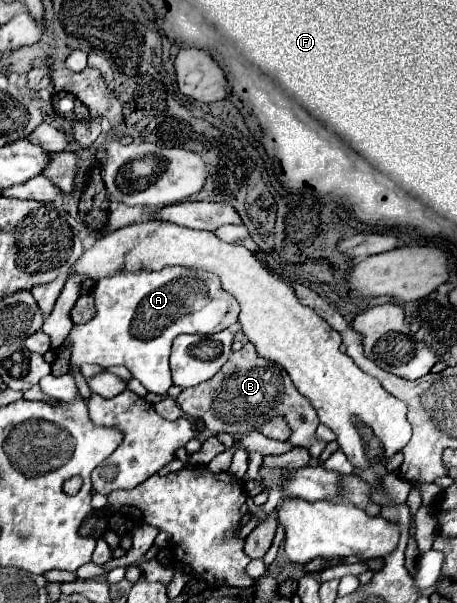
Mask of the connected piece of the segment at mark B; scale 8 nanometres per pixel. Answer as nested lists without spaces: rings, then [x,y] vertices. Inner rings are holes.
[[[245,343],[241,351],[235,351],[223,369],[211,377],[211,381],[183,389],[183,393],[177,397],[177,403],[185,415],[203,419],[205,427],[213,433],[253,433],[259,431],[259,425],[263,425],[267,419],[283,417],[291,429],[291,445],[303,447],[305,443],[313,443],[313,423],[317,425],[317,421],[313,421],[313,417],[317,417],[313,405],[295,389],[281,365],[275,365],[273,361],[261,359],[257,355],[253,343]]]

